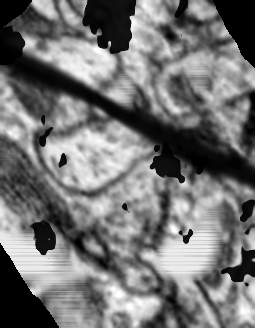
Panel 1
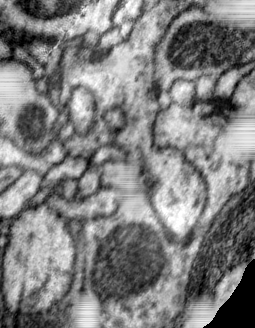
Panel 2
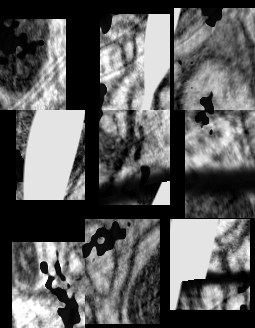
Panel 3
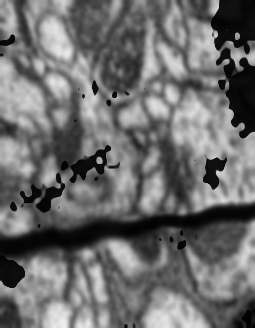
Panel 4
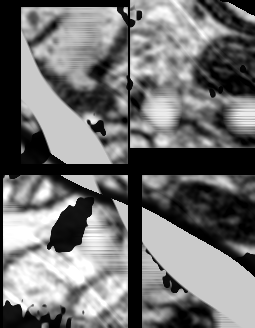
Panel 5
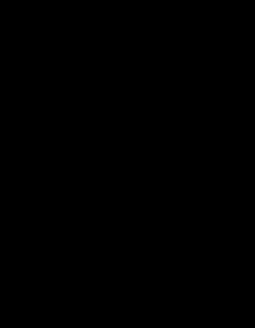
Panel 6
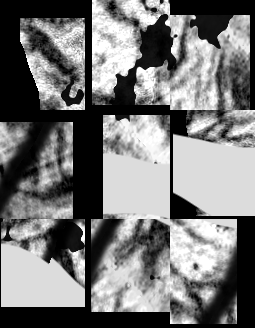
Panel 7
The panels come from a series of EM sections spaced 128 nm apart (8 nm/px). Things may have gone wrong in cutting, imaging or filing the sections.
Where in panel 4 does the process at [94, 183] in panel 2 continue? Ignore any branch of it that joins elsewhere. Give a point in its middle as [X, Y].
[153, 189]

